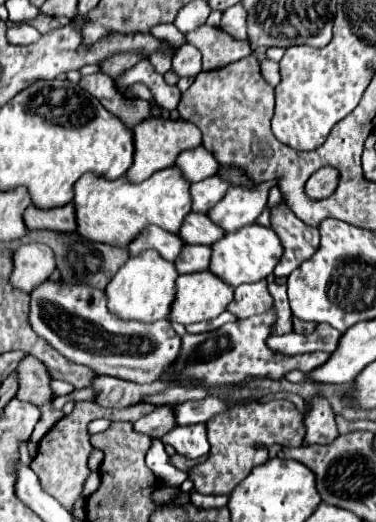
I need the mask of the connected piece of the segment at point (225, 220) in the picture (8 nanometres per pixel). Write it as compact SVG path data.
M259 183L255 189L229 187L227 195L207 213L223 231L237 231L251 225L267 207L267 191L273 183Z

